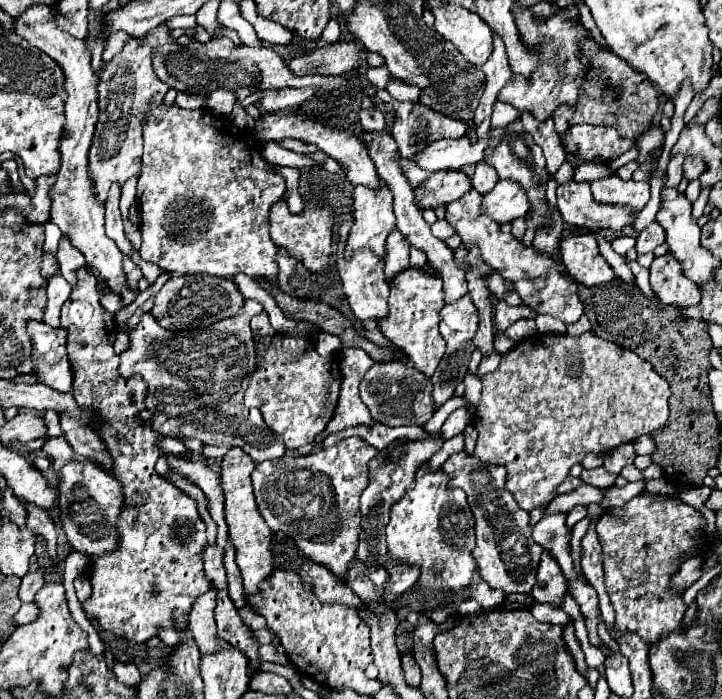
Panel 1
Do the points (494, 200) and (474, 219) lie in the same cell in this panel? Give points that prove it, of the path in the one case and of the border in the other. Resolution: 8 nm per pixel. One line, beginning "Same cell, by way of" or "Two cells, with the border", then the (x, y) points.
Two cells, with the border (481, 195), (482, 214), (486, 214), (486, 216), (489, 216), (492, 220), (494, 220), (494, 222), (500, 223), (501, 225)

